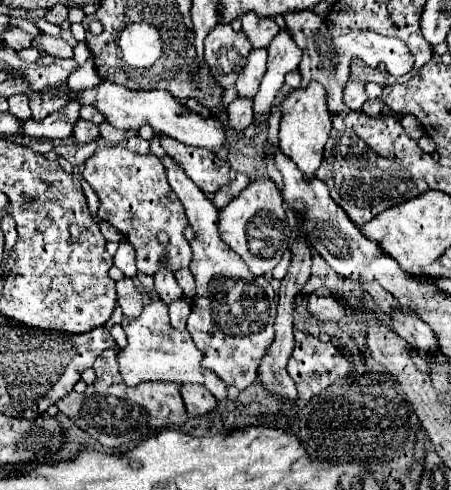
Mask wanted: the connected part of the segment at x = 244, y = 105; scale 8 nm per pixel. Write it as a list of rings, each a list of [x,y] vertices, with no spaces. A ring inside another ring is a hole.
[[[234,100],[228,106],[226,122],[234,130],[246,130],[252,124],[252,100]]]

